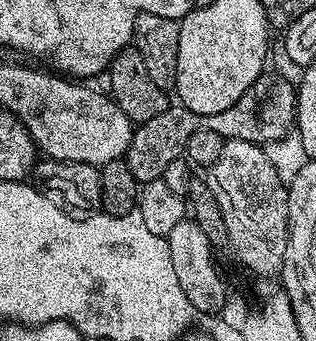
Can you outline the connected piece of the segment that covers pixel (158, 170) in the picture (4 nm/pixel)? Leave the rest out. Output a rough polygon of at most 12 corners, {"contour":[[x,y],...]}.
{"contour":[[241,98],[222,112],[167,105],[134,130],[124,160],[139,184],[159,181],[196,130],[250,141]]}

